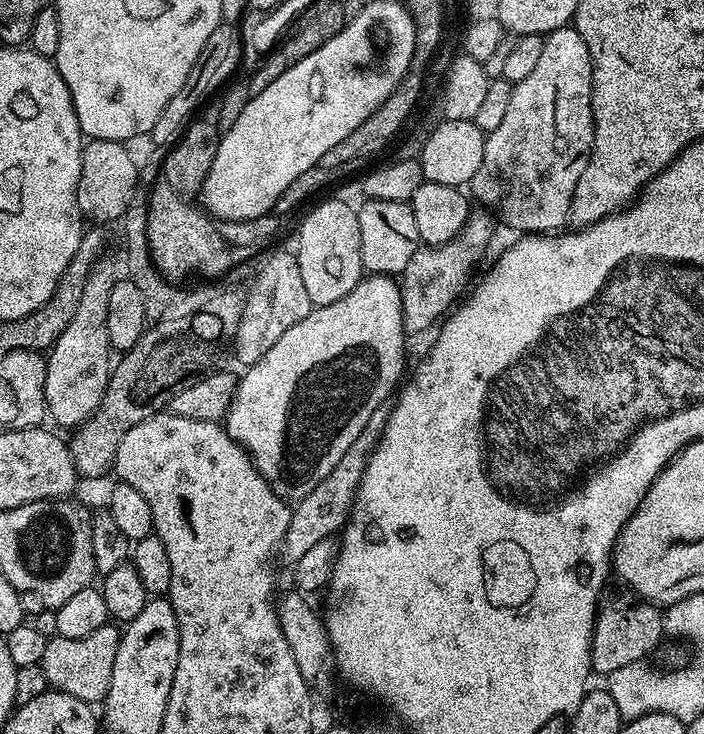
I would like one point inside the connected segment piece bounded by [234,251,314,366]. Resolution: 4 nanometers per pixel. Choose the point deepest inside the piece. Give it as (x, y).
(278, 299)

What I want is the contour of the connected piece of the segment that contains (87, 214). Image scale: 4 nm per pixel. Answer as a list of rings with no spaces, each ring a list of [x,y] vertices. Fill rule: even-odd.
[[[88,140],[85,143],[82,150],[82,170],[78,178],[78,210],[89,221],[119,221],[126,206],[130,206],[141,183],[142,172],[138,164],[136,168],[136,160],[128,153],[128,148],[127,143],[119,140]]]

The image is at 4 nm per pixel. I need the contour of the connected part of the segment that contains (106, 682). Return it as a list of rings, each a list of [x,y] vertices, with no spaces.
[[[109,622],[94,630],[94,634],[86,634],[86,638],[51,637],[46,654],[42,654],[39,663],[49,685],[57,692],[65,692],[93,706],[99,705],[110,690],[110,677],[114,671],[114,657],[118,654],[120,634],[121,629]]]

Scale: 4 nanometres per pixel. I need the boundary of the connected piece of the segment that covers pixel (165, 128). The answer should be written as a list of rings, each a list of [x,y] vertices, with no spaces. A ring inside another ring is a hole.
[[[221,22],[210,34],[206,46],[202,46],[202,54],[198,54],[198,62],[190,70],[186,78],[186,86],[166,102],[166,110],[158,114],[158,122],[154,122],[150,133],[150,140],[153,140],[161,150],[168,150],[176,144],[183,136],[188,124],[196,116],[198,109],[205,103],[203,101],[211,92],[216,92],[232,76],[232,71],[241,67],[241,57],[245,55],[245,48],[241,43],[241,29],[232,22]]]

